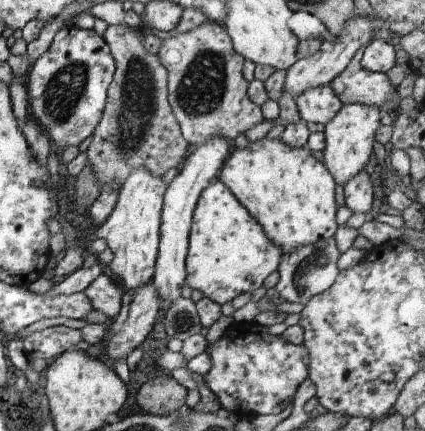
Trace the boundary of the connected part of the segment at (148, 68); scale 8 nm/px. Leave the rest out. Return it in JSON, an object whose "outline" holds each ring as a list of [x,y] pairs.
{"outline":[[[109,25],[107,27],[105,33],[102,36],[107,45],[110,47],[111,55],[116,63],[116,71],[111,82],[111,85],[108,89],[108,97],[106,101],[106,106],[103,111],[102,118],[99,120],[97,127],[95,128],[94,134],[92,135],[91,144],[85,145],[88,161],[90,165],[93,165],[93,173],[97,175],[97,179],[99,179],[99,183],[102,184],[102,187],[105,186],[105,183],[113,183],[113,181],[117,181],[117,183],[121,184],[127,177],[129,177],[129,173],[133,173],[135,169],[141,169],[141,167],[145,167],[149,173],[153,173],[155,177],[162,177],[169,171],[169,169],[175,169],[175,167],[181,167],[183,161],[185,161],[185,155],[187,155],[187,147],[189,144],[185,141],[183,134],[181,133],[181,128],[177,123],[175,114],[173,113],[173,109],[168,102],[168,73],[167,69],[165,69],[164,65],[161,65],[161,61],[159,61],[158,55],[151,55],[145,47],[143,47],[143,43],[141,43],[141,39],[139,39],[139,35],[137,34],[137,30],[127,29],[125,25]]]}

